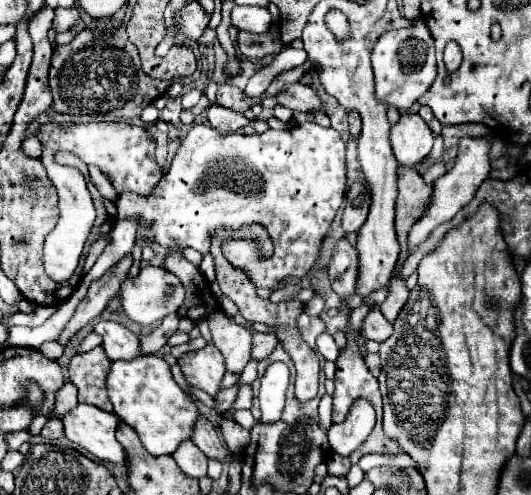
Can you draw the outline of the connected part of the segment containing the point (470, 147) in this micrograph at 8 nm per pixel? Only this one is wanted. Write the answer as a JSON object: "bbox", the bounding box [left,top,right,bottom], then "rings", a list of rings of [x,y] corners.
{"bbox":[408,138,492,254],"rings":[[[476,138],[476,140],[460,140],[460,150],[454,162],[454,168],[450,172],[446,172],[444,176],[440,176],[434,186],[432,186],[432,196],[430,196],[430,204],[424,210],[424,214],[414,222],[414,226],[408,232],[408,254],[412,254],[428,236],[430,232],[440,226],[450,222],[476,194],[478,186],[484,182],[484,178],[488,176],[488,172],[492,170],[490,160],[488,160],[488,150],[490,150],[490,140],[484,138]]]}

